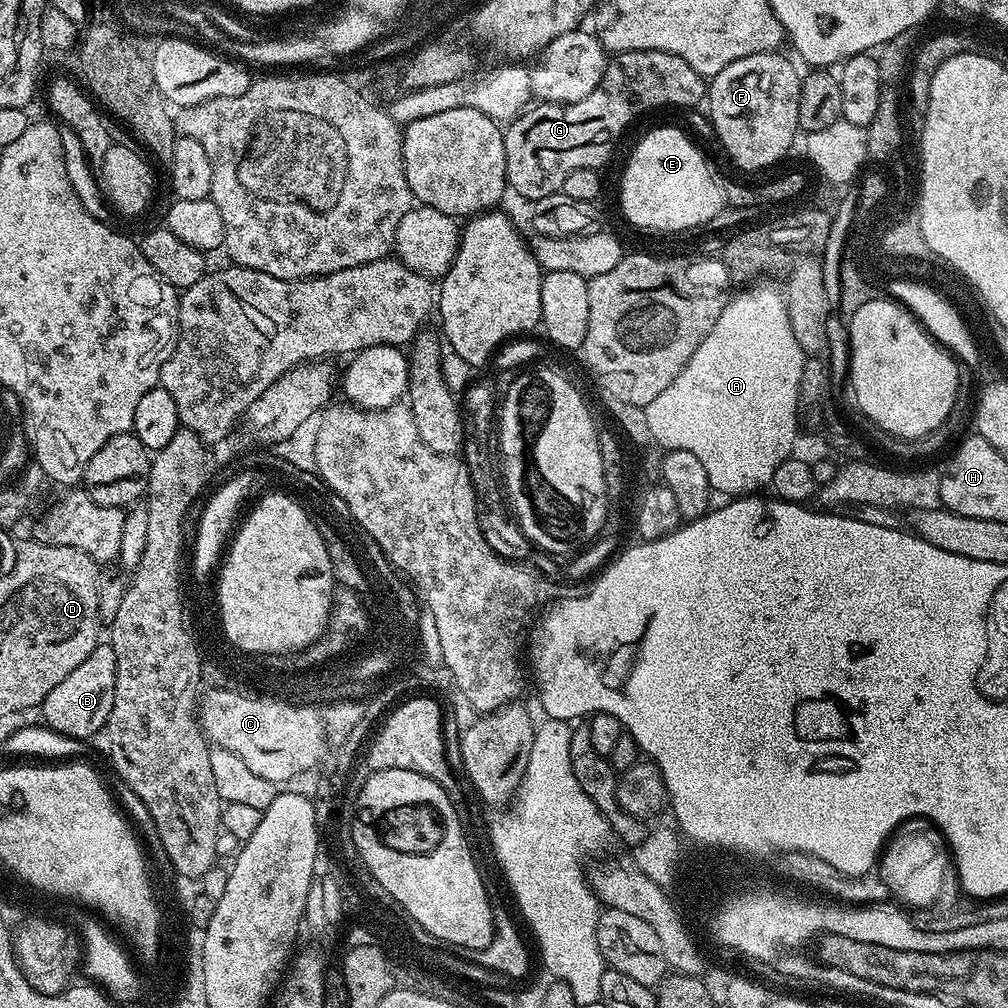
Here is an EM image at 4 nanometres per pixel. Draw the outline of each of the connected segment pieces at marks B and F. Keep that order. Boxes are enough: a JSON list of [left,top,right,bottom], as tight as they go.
[[42,643,116,741],[707,51,802,169]]

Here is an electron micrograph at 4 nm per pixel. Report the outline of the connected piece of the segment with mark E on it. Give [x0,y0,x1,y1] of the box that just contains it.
[620,128,725,234]

